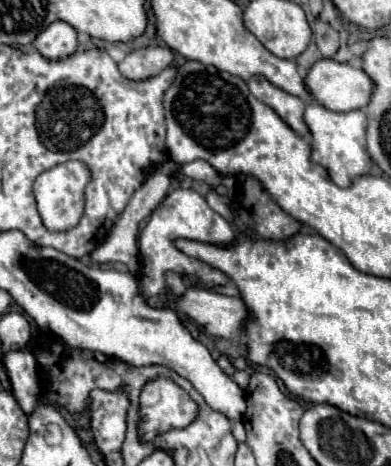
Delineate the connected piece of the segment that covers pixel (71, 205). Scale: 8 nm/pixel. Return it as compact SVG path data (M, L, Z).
M66 161L44 171L34 183L38 213L48 231L70 231L78 225L84 211L84 187L90 181L90 171L82 161Z

